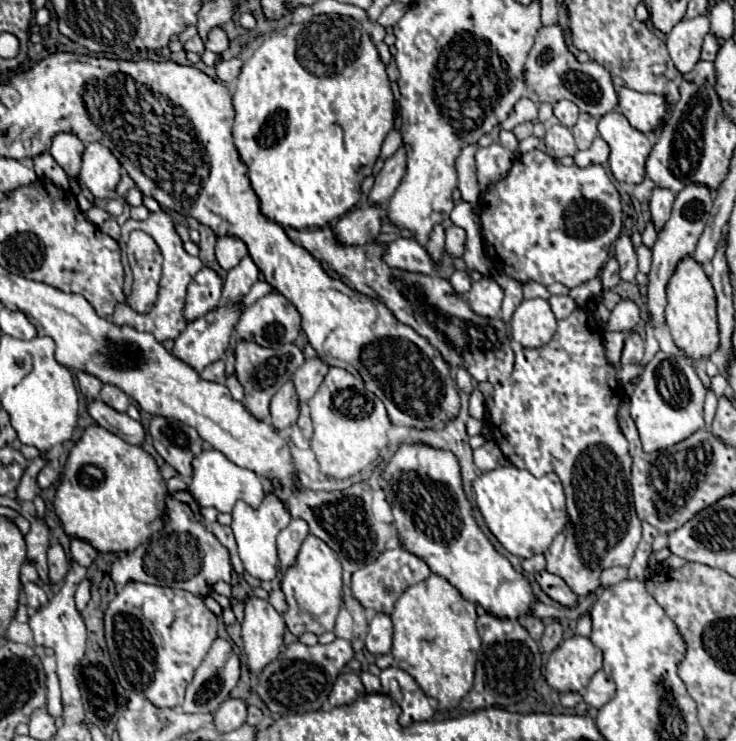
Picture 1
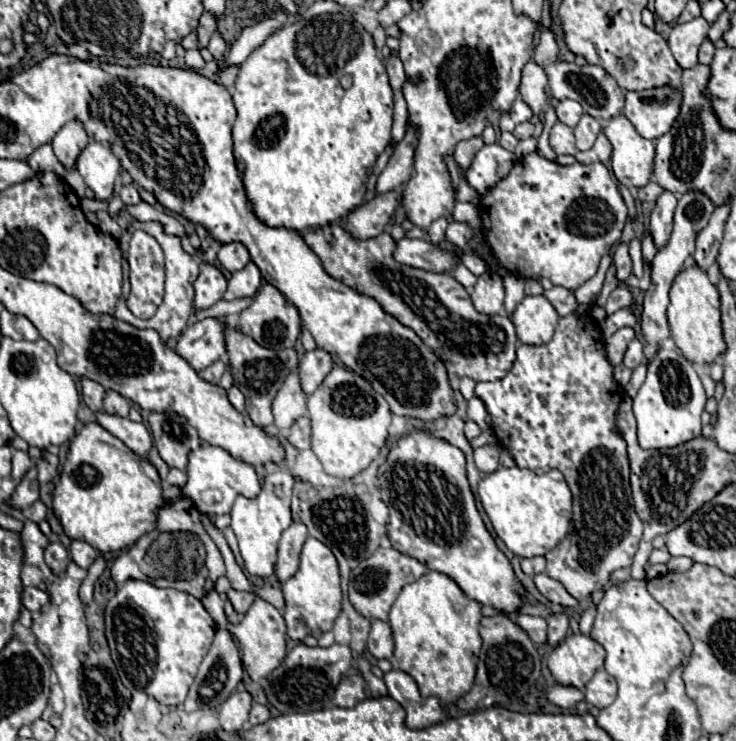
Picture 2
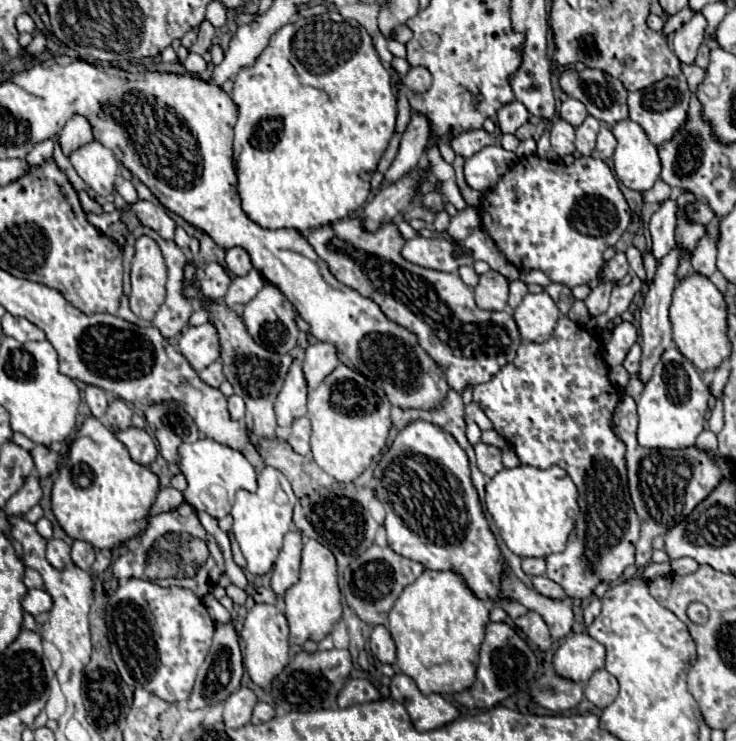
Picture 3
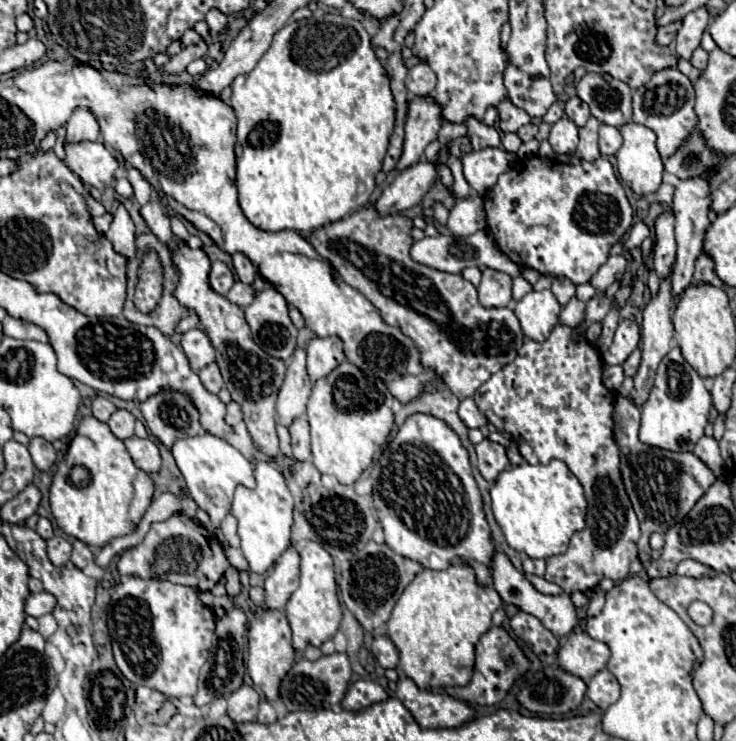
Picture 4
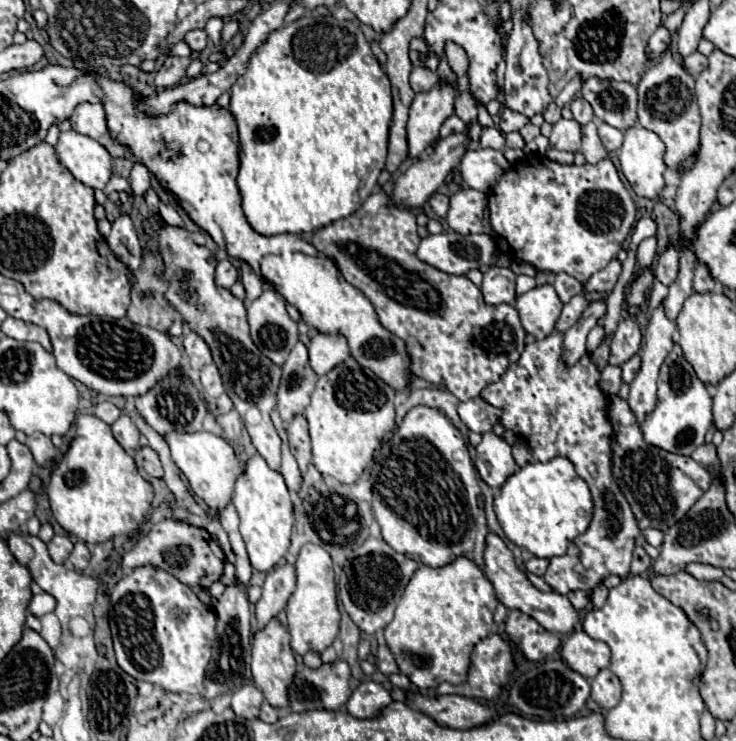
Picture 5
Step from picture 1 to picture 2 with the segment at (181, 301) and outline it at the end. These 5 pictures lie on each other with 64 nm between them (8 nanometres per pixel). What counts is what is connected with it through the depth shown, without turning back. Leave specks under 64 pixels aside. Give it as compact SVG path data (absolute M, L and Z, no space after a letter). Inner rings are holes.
M132 222L132 224L128 226L128 230L126 230L126 232L122 234L122 238L120 238L120 248L122 248L122 252L124 252L124 258L126 258L126 252L128 252L128 242L130 242L130 238L132 238L132 234L134 234L136 230L144 230L144 232L148 232L150 236L154 236L154 238L158 240L158 244L162 246L162 250L164 250L164 256L166 256L166 294L164 294L164 302L160 304L158 312L156 312L154 318L150 318L150 320L140 320L140 318L136 318L136 316L126 308L126 294L130 292L130 282L128 282L128 266L126 266L126 260L124 260L122 298L120 298L118 304L116 304L116 314L114 314L114 316L116 316L118 320L124 320L124 322L136 326L136 328L154 328L154 330L160 334L160 338L166 342L168 338L178 338L178 334L188 326L190 314L194 312L194 282L196 282L196 278L198 278L198 264L200 264L200 260L198 260L196 256L190 256L188 252L182 250L178 236L168 236L168 234L164 234L164 230L162 230L162 226L160 226L158 222Z

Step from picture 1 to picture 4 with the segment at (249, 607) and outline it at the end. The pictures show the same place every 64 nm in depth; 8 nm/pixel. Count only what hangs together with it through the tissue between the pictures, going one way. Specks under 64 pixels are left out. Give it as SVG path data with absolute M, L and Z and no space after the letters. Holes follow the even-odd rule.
M256 610L256 616L248 628L248 642L250 642L250 658L248 658L250 678L254 680L254 686L258 686L270 702L274 702L280 698L280 684L284 676L296 662L286 616L278 610Z

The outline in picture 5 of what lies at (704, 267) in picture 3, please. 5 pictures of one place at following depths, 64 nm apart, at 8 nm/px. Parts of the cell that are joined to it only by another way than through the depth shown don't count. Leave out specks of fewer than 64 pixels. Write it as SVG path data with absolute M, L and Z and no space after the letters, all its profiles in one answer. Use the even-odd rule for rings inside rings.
M696 266L694 292L706 294L706 292L716 292L716 290L718 290L718 284L712 280L712 276L708 274L708 270L704 270L704 266Z

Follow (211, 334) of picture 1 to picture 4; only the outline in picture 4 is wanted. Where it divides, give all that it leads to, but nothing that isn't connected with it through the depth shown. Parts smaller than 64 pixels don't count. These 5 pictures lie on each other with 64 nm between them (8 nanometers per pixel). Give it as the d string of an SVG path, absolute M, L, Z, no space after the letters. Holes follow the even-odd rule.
M188 330L182 334L182 348L190 360L190 368L198 372L200 368L214 362L214 348L202 330Z

